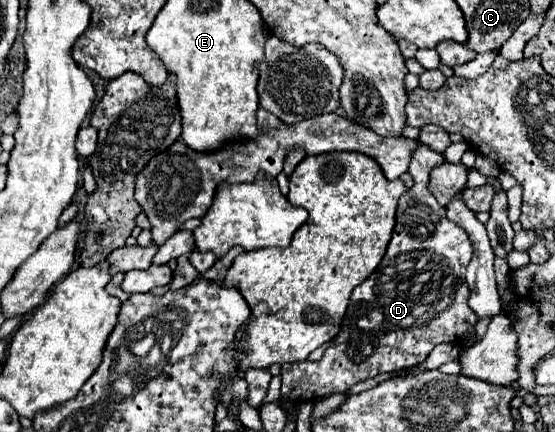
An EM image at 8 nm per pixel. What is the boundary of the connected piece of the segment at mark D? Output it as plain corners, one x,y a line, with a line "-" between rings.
419,145
419,149
413,153
409,173
415,179
415,185
407,189
407,193
401,195
397,205
397,217
395,217
395,231
389,241
387,253
381,259
379,267
357,285
351,293
351,301
345,313
345,319
341,323
341,331
333,339
333,345
329,345
321,357
321,361
303,361
303,363
287,363
281,365
281,403
285,411
289,405
299,409
303,401
317,401
321,397
343,393
351,385
365,381
369,377
375,377
385,371
399,371
417,363
423,363
427,355
433,351
439,343
457,343
465,339
469,327
477,321
475,313
467,309
467,283
463,281
463,273
471,261
473,245
467,237
467,233
461,229
461,225
447,219
445,209
435,201
435,197
429,191
429,173
433,167
443,165
443,155
435,153
427,145

